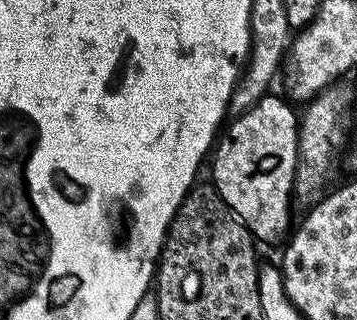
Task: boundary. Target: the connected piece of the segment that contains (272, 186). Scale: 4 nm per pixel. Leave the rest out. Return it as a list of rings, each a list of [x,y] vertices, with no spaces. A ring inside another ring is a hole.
[[[274,95],[263,96],[247,112],[235,115],[234,121],[231,119],[217,137],[212,152],[215,190],[242,219],[242,225],[255,241],[262,243],[263,240],[266,244],[285,241],[291,231],[290,200],[295,199],[294,179],[298,161],[299,113],[294,113],[281,95]]]

